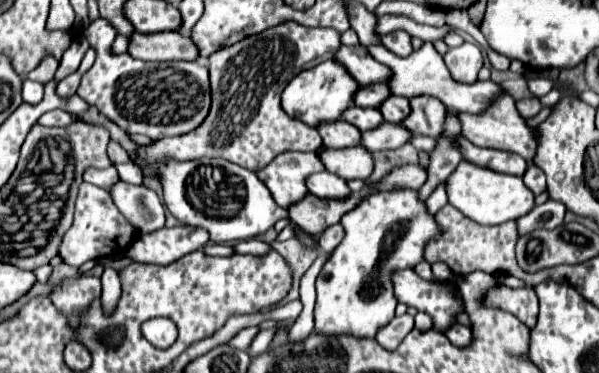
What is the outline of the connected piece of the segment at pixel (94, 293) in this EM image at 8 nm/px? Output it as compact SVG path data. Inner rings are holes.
M82 274L78 278L68 278L56 284L50 292L50 300L60 312L64 312L70 318L70 324L76 326L80 314L90 306L94 298L101 296L101 293L100 278Z

